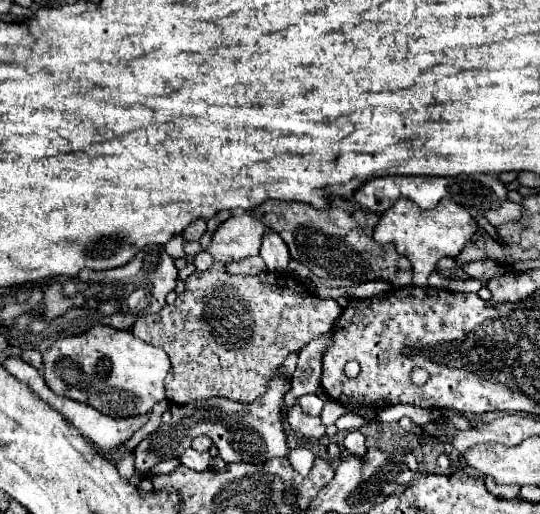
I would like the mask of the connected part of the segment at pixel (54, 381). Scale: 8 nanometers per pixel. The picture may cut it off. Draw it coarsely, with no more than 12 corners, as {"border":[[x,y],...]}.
{"border":[[94,326],[44,354],[60,396],[106,416],[166,400],[170,360]]}

